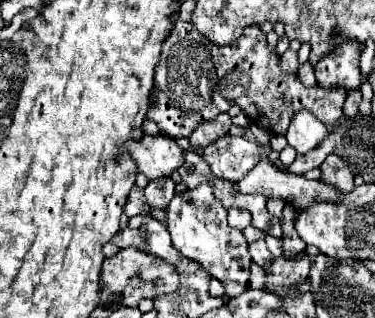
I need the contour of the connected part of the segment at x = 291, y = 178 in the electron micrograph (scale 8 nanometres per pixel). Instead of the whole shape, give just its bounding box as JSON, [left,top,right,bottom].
[236,160,342,208]

